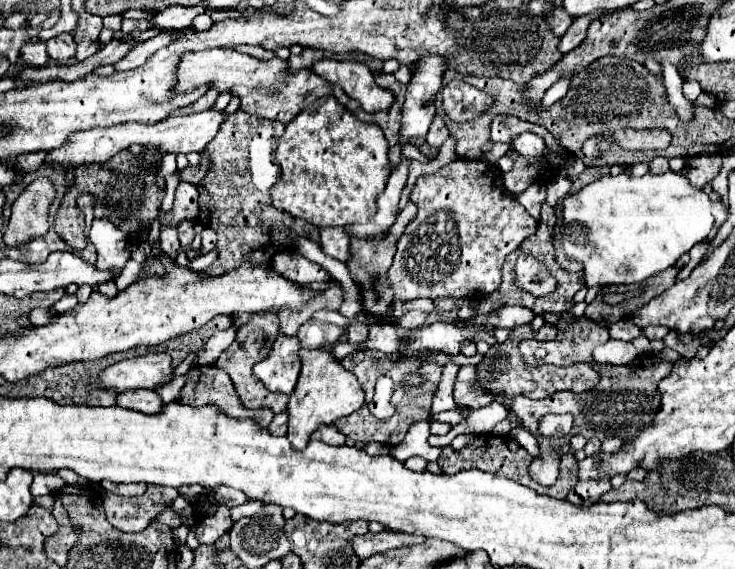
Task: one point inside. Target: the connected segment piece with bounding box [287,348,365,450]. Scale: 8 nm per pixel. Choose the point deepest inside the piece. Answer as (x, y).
(324, 392)

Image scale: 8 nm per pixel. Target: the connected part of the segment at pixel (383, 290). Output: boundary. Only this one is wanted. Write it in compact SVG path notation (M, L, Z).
M407 202L407 206L399 212L397 216L397 222L391 226L391 230L387 232L385 238L381 238L379 242L367 242L367 240L357 240L353 238L351 240L351 260L347 262L349 266L349 272L351 272L351 278L353 282L357 282L359 286L359 292L361 292L361 298L365 300L365 310L377 318L385 318L389 322L397 322L397 318L403 314L401 310L401 300L395 300L393 296L393 290L389 288L387 284L387 270L391 266L391 260L393 260L393 252L395 252L395 242L399 240L399 236L403 234L405 226L415 218L417 214L417 206L415 202Z

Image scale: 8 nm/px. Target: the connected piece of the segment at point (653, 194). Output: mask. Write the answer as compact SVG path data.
M647 172L641 178L619 174L603 176L563 200L561 246L569 258L583 264L587 288L599 284L641 284L649 276L673 266L677 258L683 252L689 252L697 242L703 242L711 228L713 214L709 196L691 186L685 176L675 172L665 172L659 176Z

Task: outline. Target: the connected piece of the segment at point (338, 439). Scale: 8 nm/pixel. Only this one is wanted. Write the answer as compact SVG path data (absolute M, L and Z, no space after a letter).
M319 426L319 428L311 434L311 438L321 440L321 442L325 442L325 444L333 444L333 446L345 444L345 436L343 436L335 426Z

